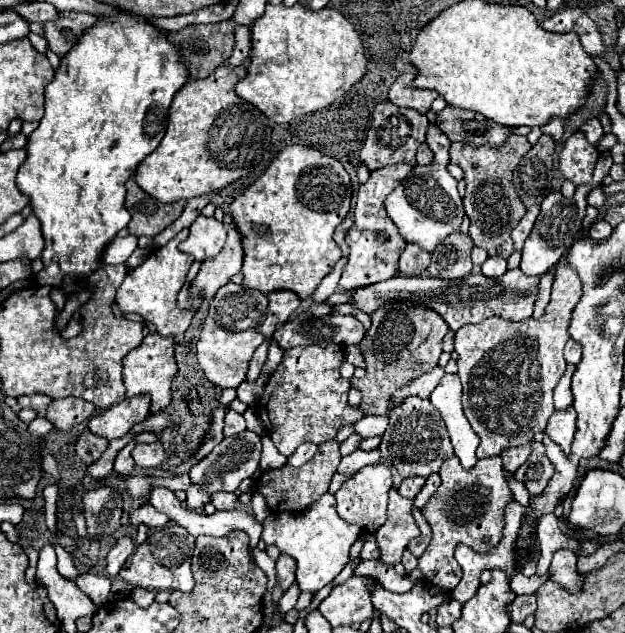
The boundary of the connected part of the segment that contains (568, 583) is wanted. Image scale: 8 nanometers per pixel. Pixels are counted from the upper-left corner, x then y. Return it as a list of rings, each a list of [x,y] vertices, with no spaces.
[[[560,549],[554,554],[550,565],[550,579],[570,593],[579,592],[583,584],[583,577],[576,571],[576,557],[569,549]]]

